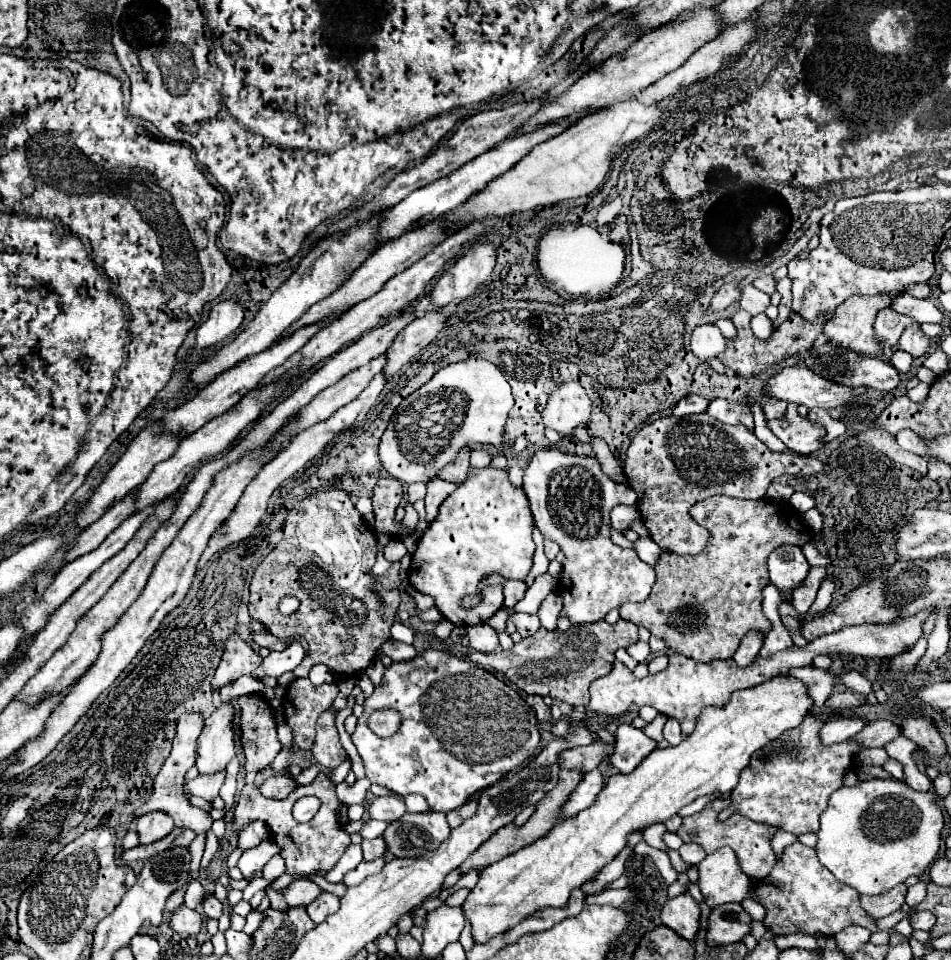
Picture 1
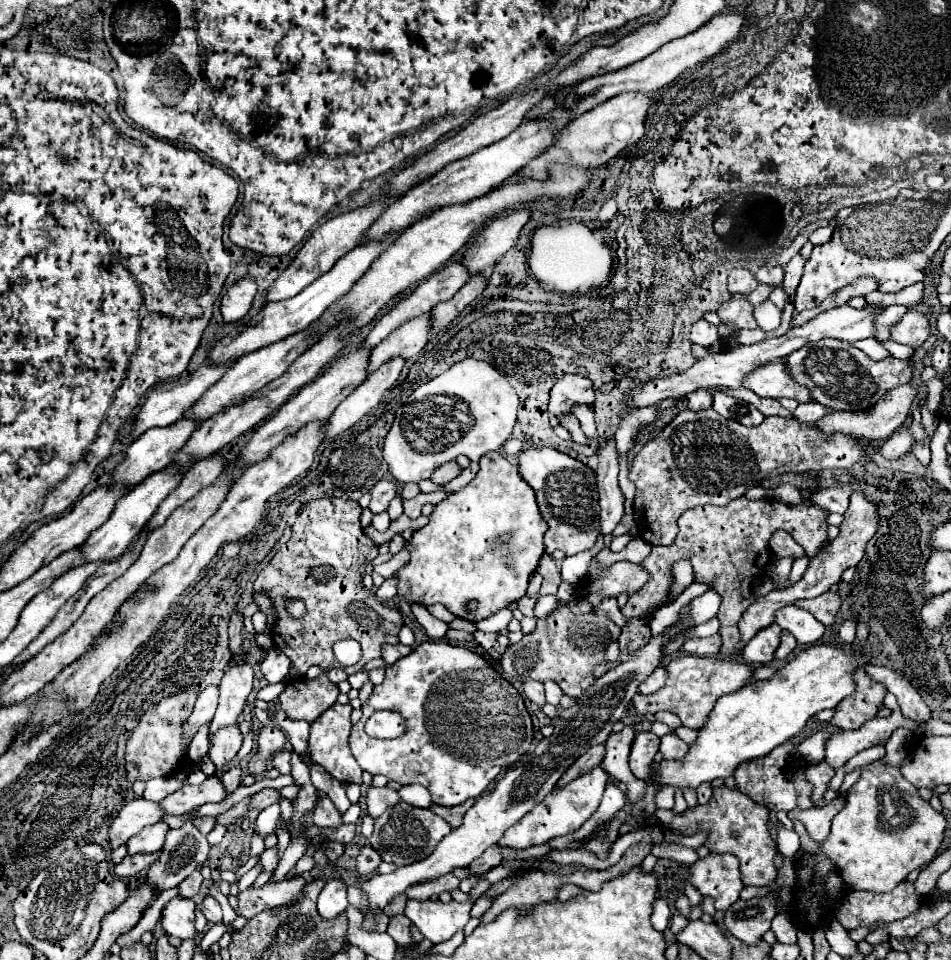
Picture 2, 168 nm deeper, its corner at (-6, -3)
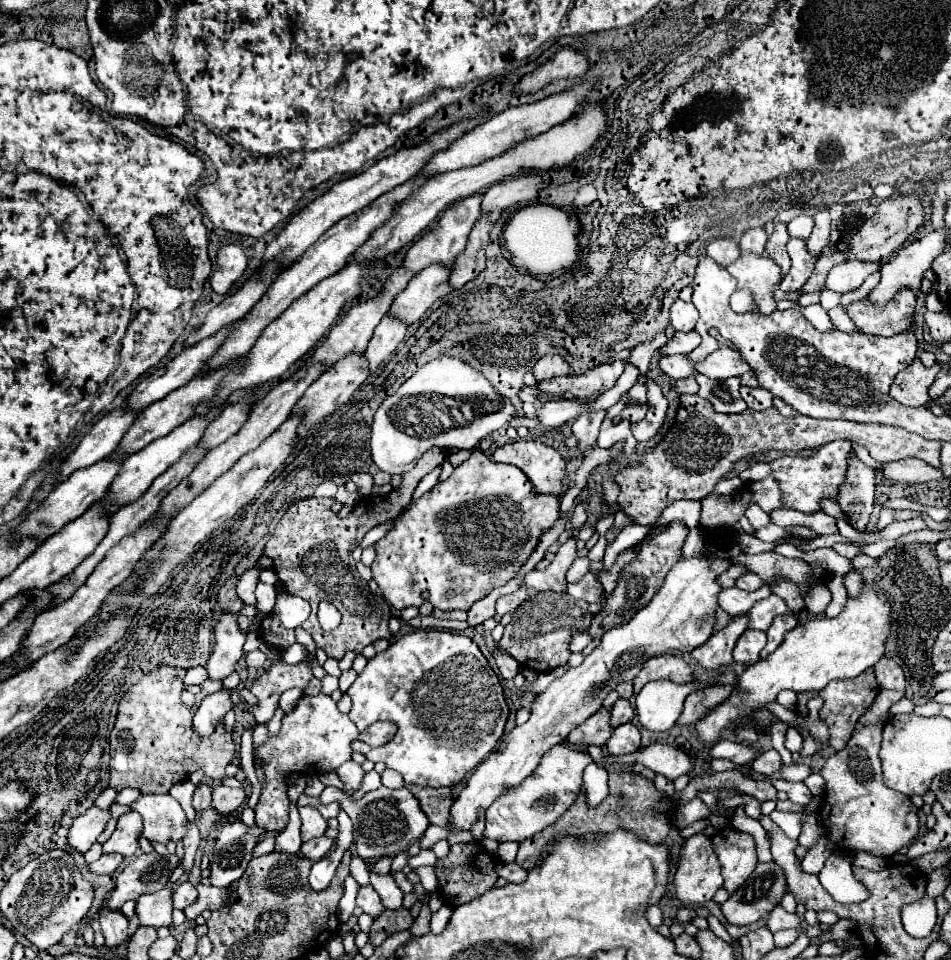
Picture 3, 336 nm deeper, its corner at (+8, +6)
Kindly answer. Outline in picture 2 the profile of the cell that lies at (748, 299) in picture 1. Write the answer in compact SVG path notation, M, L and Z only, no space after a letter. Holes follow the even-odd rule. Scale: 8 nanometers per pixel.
M758 285L750 295L746 295L746 299L748 299L748 303L750 303L752 307L758 307L760 303L764 303L764 301L768 299L770 291L772 291L770 285Z

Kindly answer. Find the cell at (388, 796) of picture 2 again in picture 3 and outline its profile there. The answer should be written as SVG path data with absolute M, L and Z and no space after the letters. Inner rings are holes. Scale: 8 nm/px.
M348 760L348 762L344 762L344 764L338 766L336 774L338 774L340 782L344 784L344 788L346 788L348 792L356 792L356 790L360 790L362 776L364 776L364 770L360 768L360 764L356 764L354 760Z

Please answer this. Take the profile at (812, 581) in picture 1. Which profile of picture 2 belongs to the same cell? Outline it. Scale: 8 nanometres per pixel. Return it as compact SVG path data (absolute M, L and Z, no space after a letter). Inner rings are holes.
M822 593L820 597L814 597L814 599L808 599L808 601L798 601L798 607L800 609L806 609L814 615L814 619L818 619L822 625L832 625L834 623L834 617L840 609L840 597L838 593Z

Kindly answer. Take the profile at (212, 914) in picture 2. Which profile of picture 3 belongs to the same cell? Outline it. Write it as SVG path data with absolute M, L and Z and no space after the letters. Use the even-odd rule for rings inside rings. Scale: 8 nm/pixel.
M184 882L184 884L178 884L176 886L176 890L174 890L174 896L172 896L172 904L174 904L174 908L186 908L188 904L192 904L194 902L194 896L198 896L196 894L196 886L192 886L190 882Z

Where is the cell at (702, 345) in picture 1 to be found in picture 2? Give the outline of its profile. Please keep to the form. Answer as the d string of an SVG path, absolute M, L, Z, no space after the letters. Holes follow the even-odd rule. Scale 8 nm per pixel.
M706 319L696 321L696 325L692 327L690 341L692 341L692 343L696 343L696 345L710 347L710 345L718 343L718 339L720 339L720 335L718 335L718 327L714 327L712 323L708 323Z

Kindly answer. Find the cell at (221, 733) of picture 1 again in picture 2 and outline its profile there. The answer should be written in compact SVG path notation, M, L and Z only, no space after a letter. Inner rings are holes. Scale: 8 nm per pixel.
M230 665L220 683L220 703L208 727L208 741L226 725L236 725L252 691L252 665Z

